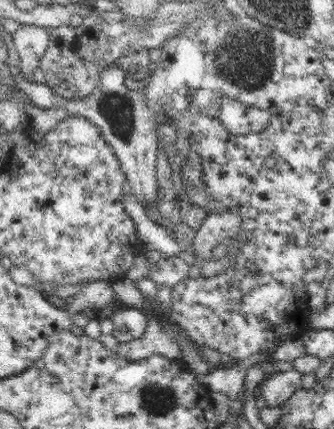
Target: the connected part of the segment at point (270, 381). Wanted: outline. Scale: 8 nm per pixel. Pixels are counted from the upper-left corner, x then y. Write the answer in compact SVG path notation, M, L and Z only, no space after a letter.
M293 368L285 372L276 371L258 389L267 401L267 408L273 408L285 404L301 387L301 373Z

